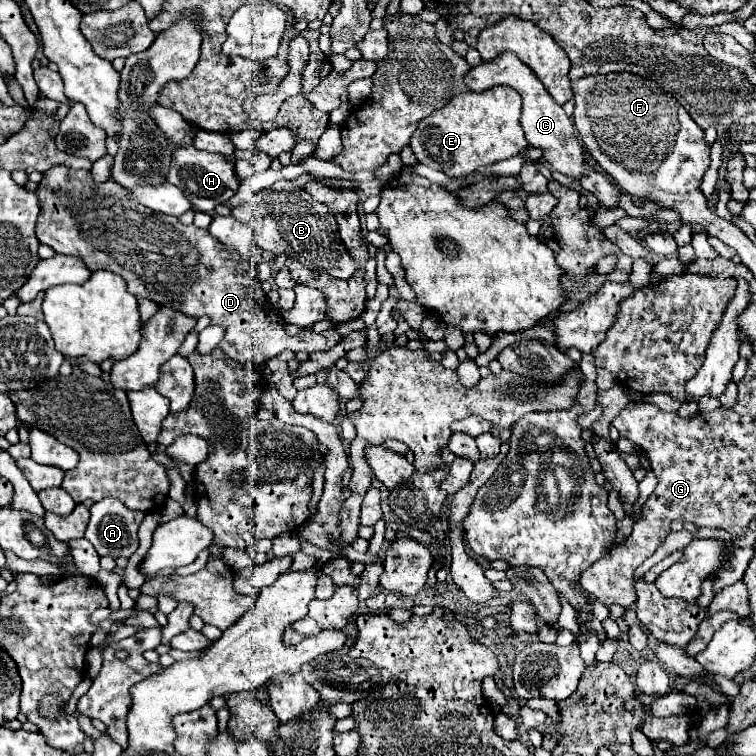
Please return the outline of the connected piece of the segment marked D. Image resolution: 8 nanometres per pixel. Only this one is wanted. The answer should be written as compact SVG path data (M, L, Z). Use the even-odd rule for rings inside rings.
M55 166L53 170L43 174L43 180L37 188L37 198L41 204L41 214L37 220L37 238L41 244L51 246L57 254L79 256L93 272L109 270L125 278L127 290L135 296L149 298L157 304L171 304L187 316L201 318L203 314L207 314L213 324L221 324L227 328L227 334L219 346L233 360L253 362L257 366L281 354L283 350L319 352L331 350L337 342L341 342L341 334L337 328L325 330L321 334L303 328L295 336L289 336L279 312L267 300L265 292L261 290L261 282L255 278L253 268L247 260L243 260L237 252L229 252L227 248L223 248L223 244L219 240L213 240L207 230L201 230L193 224L183 226L175 216L155 214L141 204L133 204L127 198L123 186L113 180L97 184L87 170L69 170L67 166Z

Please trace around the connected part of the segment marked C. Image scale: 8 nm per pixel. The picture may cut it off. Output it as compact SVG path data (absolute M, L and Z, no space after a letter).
M503 52L501 56L497 56L497 60L493 62L483 62L481 66L475 66L467 72L465 76L465 84L475 90L475 92L483 92L489 90L491 86L511 86L513 90L517 90L523 98L523 114L521 114L521 124L525 130L525 138L531 146L541 148L543 150L543 158L551 164L553 170L573 178L573 180L581 180L587 176L587 168L585 168L585 156L583 156L583 146L575 134L573 122L571 118L563 112L563 108L549 96L549 92L545 90L545 86L537 80L535 72L525 66L517 56L513 56L511 52Z

